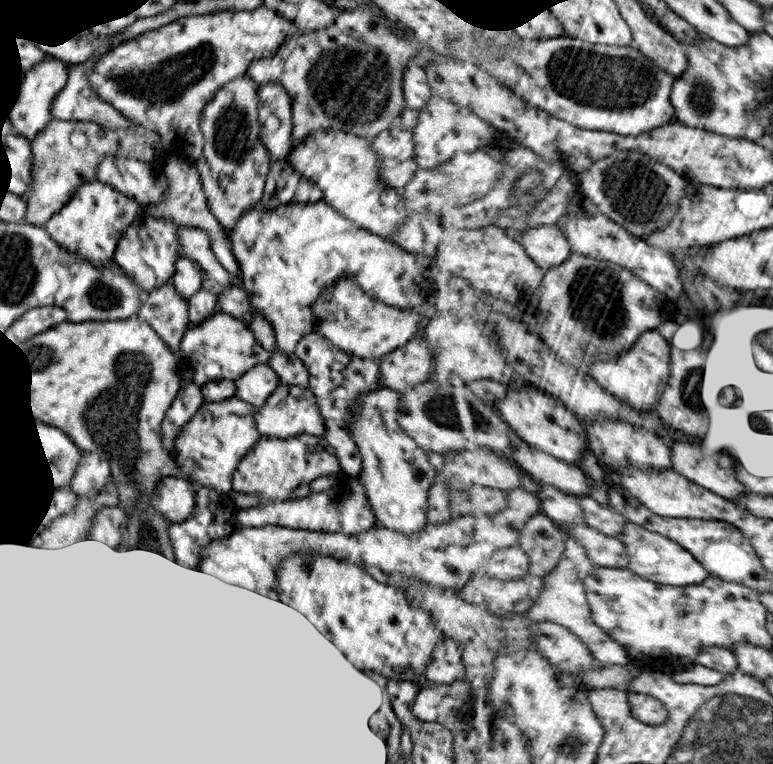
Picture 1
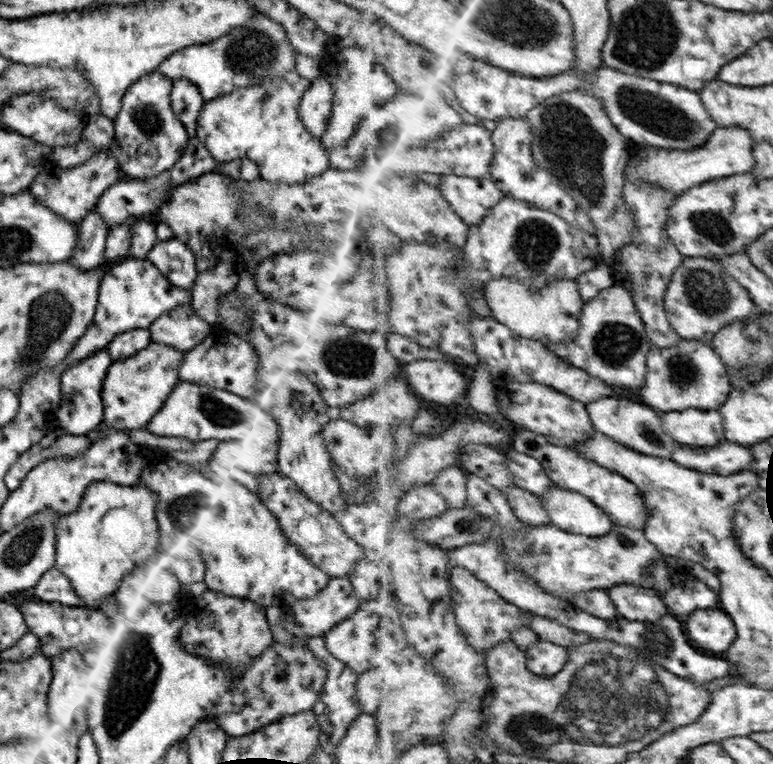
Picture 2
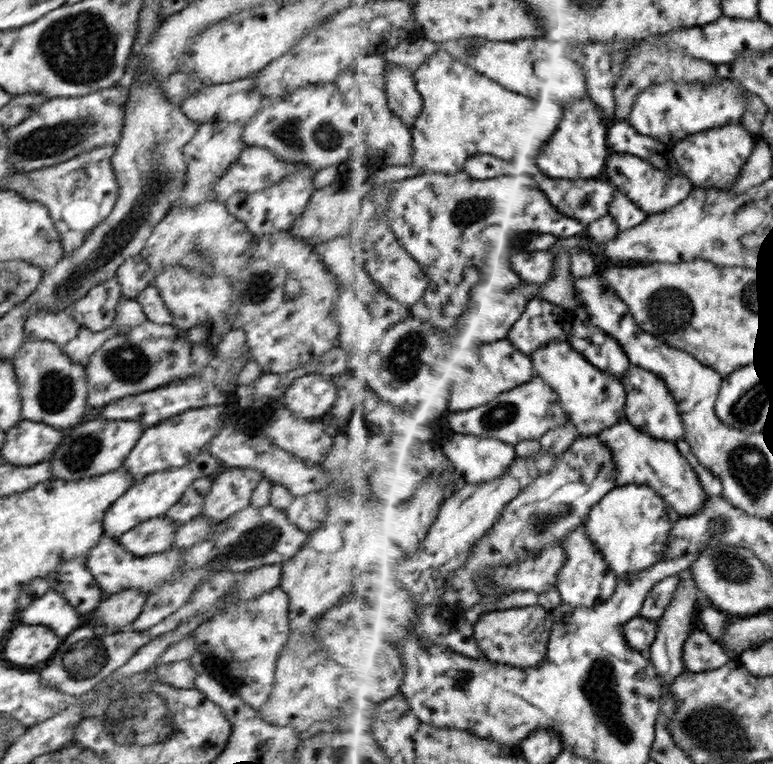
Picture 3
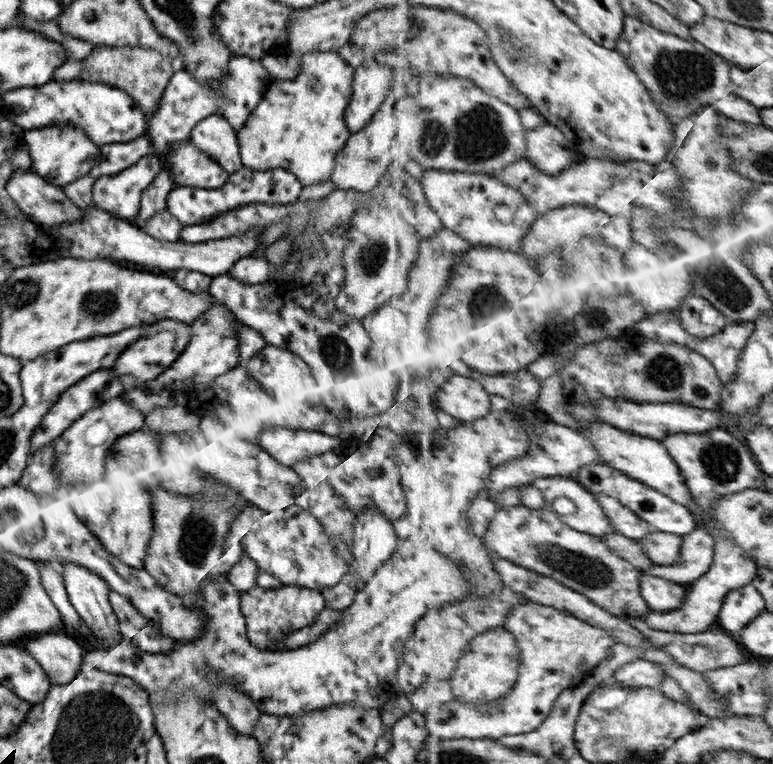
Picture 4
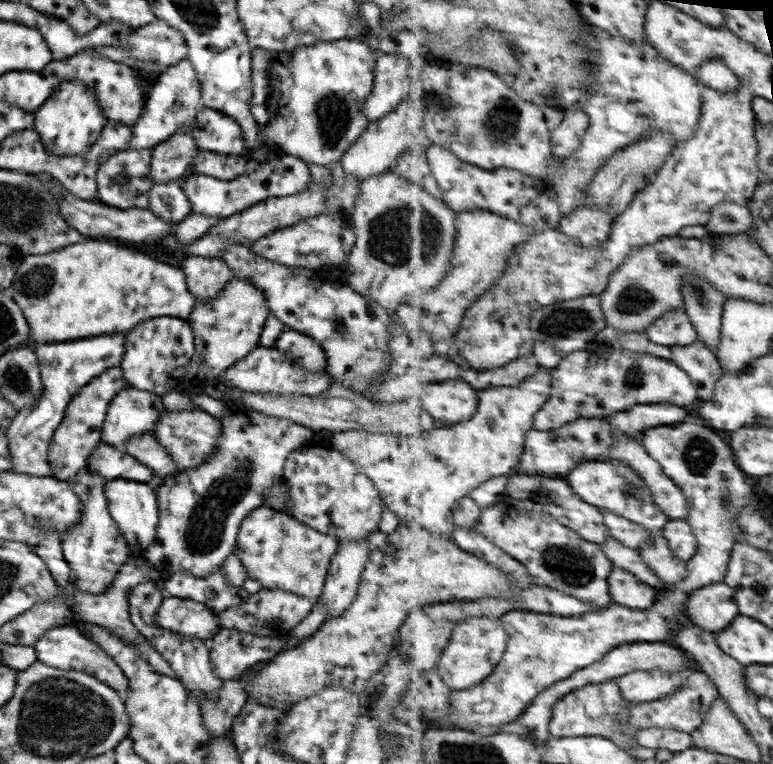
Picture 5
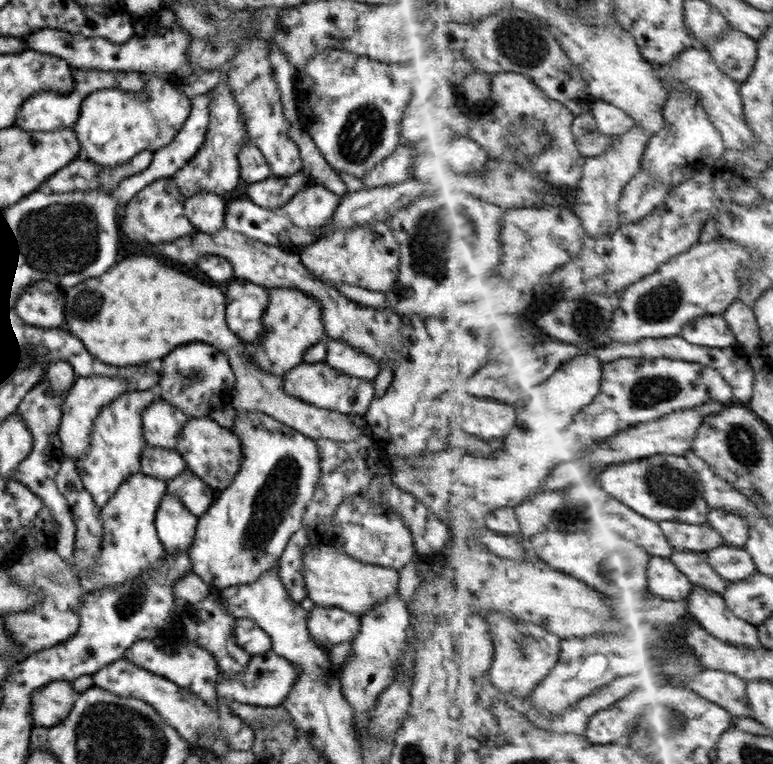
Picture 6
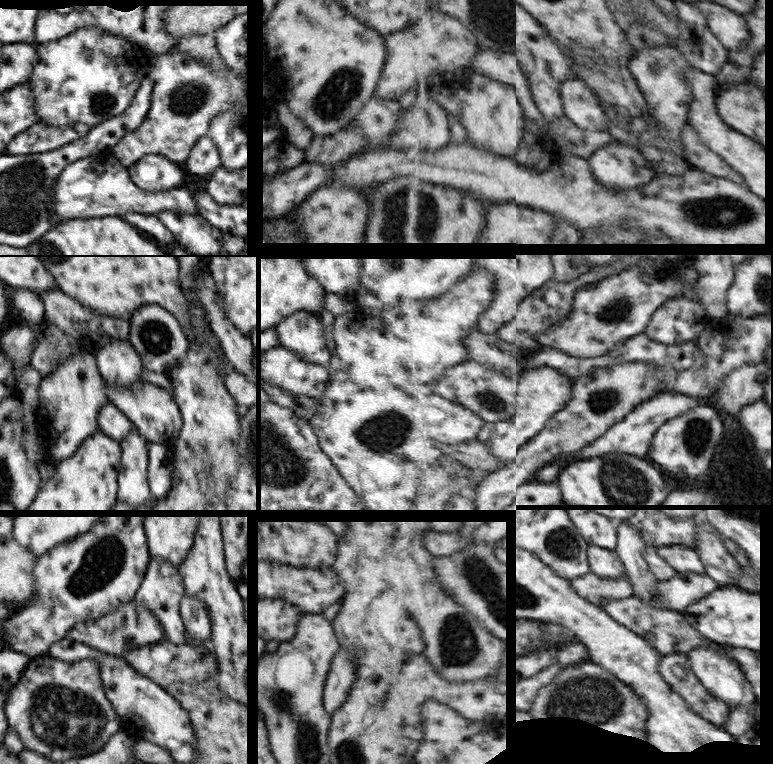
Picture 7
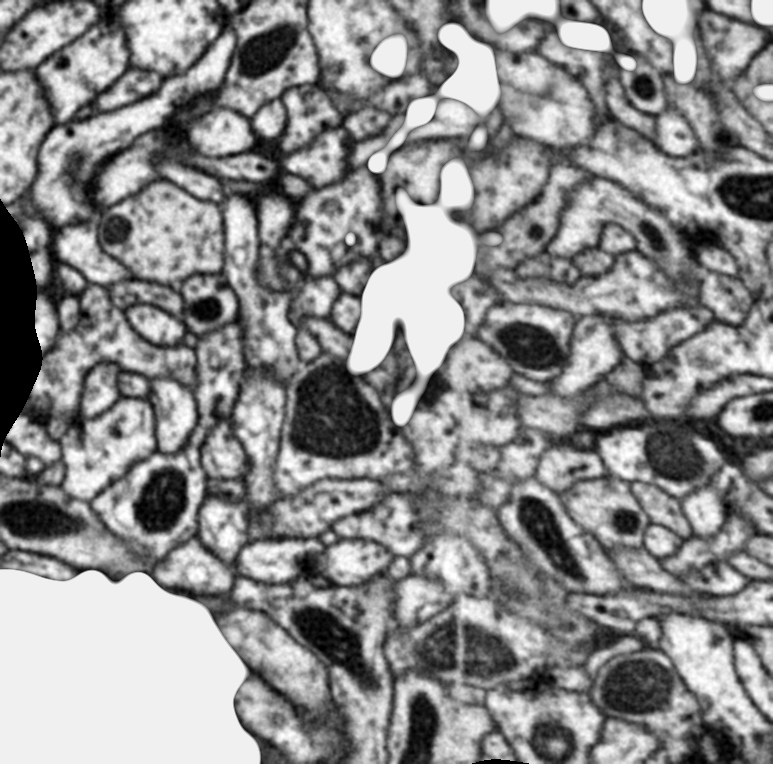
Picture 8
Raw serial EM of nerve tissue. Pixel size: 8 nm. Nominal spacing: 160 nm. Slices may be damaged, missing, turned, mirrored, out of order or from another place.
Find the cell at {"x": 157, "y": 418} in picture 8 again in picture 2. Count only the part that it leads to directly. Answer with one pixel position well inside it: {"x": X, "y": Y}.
{"x": 114, "y": 531}

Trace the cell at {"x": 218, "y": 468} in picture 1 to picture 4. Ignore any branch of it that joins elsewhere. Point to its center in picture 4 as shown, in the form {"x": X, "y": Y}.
{"x": 213, "y": 351}

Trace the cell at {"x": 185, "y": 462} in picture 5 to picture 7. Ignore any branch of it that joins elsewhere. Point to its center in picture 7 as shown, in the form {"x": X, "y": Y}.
{"x": 155, "y": 414}

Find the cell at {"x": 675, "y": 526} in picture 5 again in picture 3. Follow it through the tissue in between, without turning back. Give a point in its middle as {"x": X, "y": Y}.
{"x": 112, "y": 569}

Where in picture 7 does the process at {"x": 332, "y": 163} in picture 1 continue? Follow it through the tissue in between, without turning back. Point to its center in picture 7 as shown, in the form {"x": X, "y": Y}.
{"x": 328, "y": 67}

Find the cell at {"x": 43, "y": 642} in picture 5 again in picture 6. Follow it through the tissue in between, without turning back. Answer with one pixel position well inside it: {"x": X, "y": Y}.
{"x": 189, "y": 716}

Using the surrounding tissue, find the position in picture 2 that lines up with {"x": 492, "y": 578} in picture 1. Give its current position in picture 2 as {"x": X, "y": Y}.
{"x": 394, "y": 522}

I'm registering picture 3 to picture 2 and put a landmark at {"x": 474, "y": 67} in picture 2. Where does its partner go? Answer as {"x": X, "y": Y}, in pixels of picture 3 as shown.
{"x": 260, "y": 82}

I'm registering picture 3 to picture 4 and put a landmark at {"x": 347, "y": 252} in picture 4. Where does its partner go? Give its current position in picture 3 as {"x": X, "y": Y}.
{"x": 408, "y": 232}

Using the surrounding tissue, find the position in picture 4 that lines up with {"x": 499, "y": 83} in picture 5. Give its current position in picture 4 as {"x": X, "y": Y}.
{"x": 484, "y": 82}

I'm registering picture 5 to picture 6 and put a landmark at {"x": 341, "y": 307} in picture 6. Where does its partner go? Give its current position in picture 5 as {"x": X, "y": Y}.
{"x": 303, "y": 286}

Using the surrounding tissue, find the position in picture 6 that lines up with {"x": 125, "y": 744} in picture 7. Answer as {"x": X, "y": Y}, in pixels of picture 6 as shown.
{"x": 187, "y": 761}

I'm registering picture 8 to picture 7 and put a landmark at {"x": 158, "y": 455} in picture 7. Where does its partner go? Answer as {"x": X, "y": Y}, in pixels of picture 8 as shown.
{"x": 205, "y": 421}

